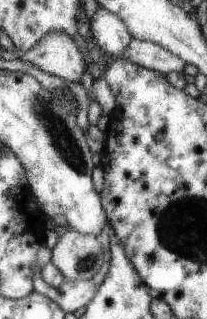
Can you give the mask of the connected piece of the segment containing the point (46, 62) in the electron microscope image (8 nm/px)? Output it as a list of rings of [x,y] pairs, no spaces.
[[[51,31],[35,43],[30,51],[19,52],[16,55],[47,74],[59,76],[69,82],[81,83],[85,59],[73,37],[67,33]]]

